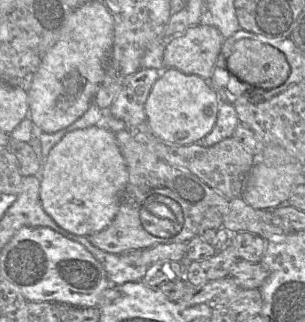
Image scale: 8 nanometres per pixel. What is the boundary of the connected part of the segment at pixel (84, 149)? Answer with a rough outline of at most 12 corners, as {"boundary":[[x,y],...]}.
{"boundary":[[68,132],[40,172],[45,212],[89,237],[129,178],[115,133]]}

